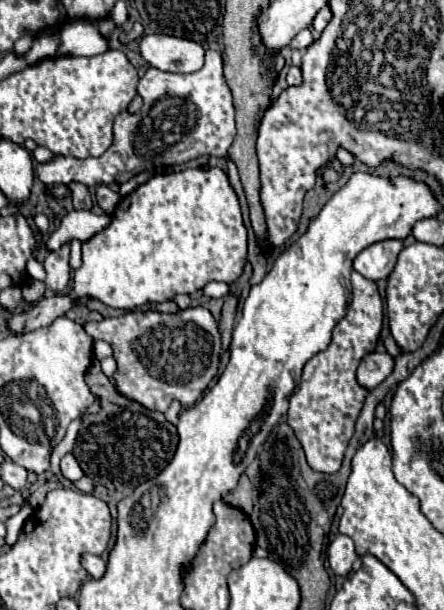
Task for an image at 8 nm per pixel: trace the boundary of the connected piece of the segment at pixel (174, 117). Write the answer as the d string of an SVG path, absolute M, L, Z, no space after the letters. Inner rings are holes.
M215 50L205 52L205 64L193 74L169 74L149 68L137 86L143 96L141 118L119 114L113 124L113 144L97 158L53 156L45 164L37 164L37 176L43 184L69 184L83 182L87 186L121 184L135 174L151 168L179 166L201 156L225 158L235 138L235 110L231 90L223 78L221 54Z

